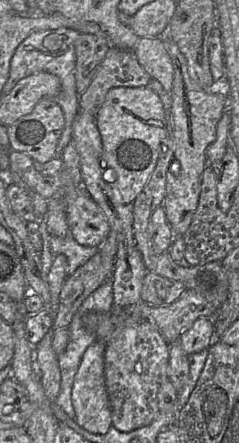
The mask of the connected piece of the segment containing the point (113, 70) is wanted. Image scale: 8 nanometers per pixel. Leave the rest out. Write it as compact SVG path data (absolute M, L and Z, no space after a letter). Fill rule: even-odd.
M111 47L99 70L79 97L79 107L96 116L106 94L115 87L144 87L151 77L140 65L133 50Z

